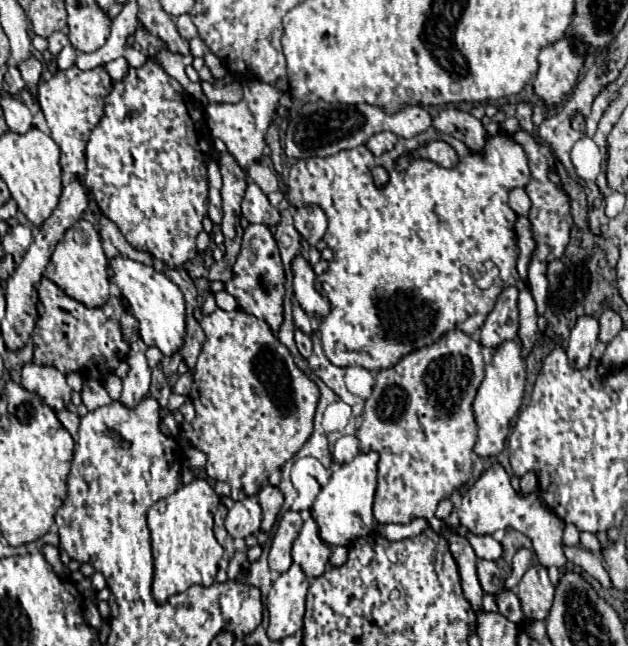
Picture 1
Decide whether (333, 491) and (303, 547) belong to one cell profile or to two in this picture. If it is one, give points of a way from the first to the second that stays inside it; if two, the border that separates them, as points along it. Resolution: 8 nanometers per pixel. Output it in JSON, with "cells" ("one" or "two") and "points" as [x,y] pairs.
{"cells":"two","points":[[310,513],[315,518],[316,524],[318,524],[320,538],[322,538],[324,542],[327,542],[332,548]]}

